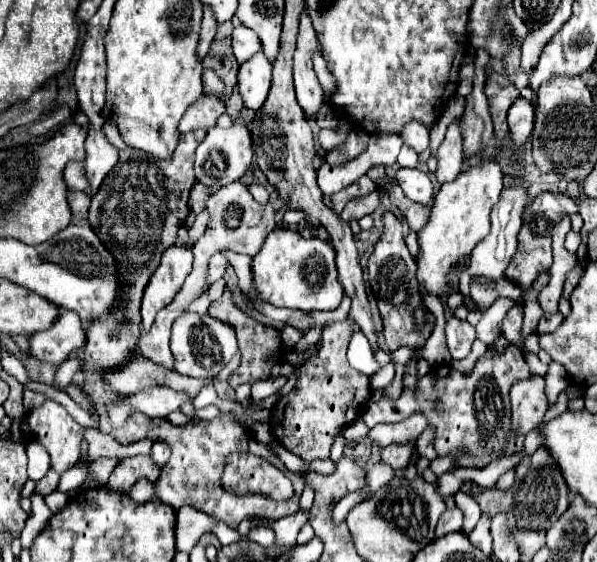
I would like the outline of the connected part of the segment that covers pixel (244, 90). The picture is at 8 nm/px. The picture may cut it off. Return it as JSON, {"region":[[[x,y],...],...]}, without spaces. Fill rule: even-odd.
{"region":[[[257,53],[253,59],[241,63],[237,87],[247,109],[257,111],[265,103],[271,87],[271,63],[263,53]]]}

